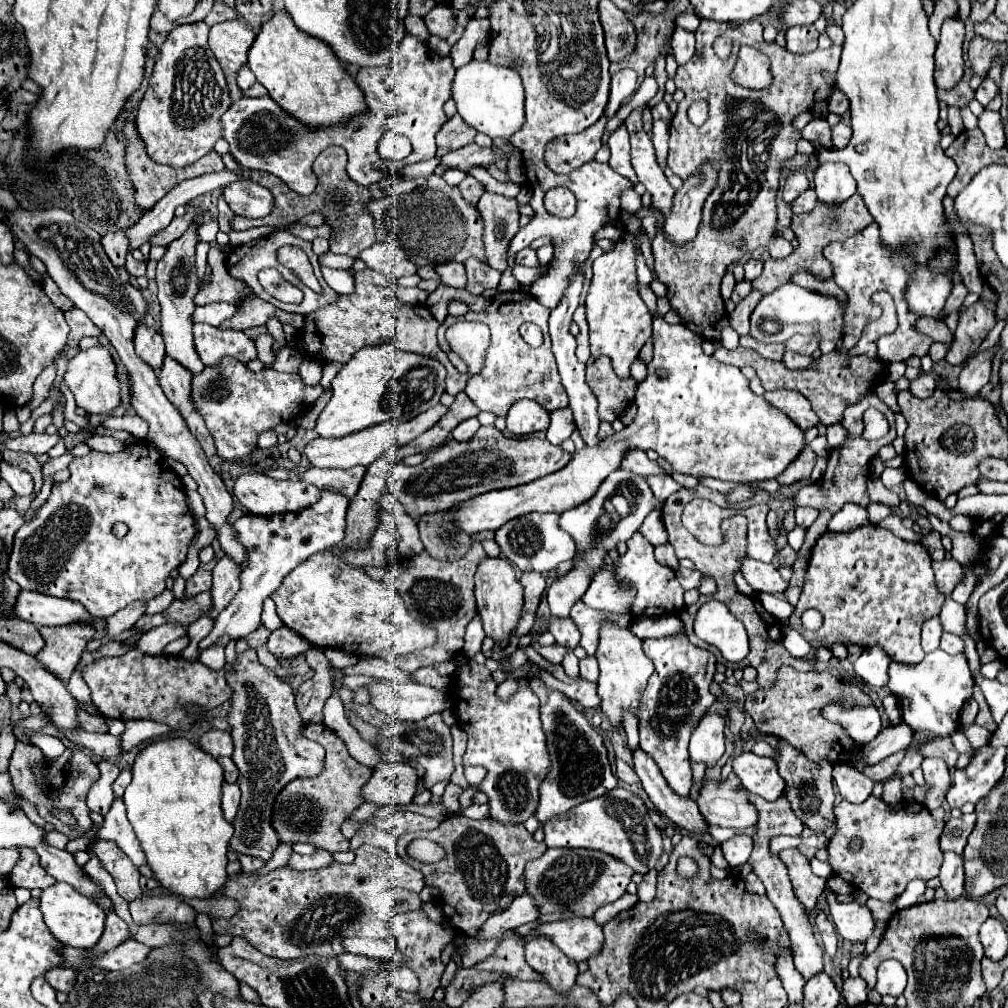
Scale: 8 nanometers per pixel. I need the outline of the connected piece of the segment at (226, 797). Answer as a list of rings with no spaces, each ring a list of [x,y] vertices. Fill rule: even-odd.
[[[223,783],[223,815],[229,823],[233,823],[233,819],[237,817],[239,811],[239,801],[241,801],[241,791],[239,785],[231,785],[231,783]]]

